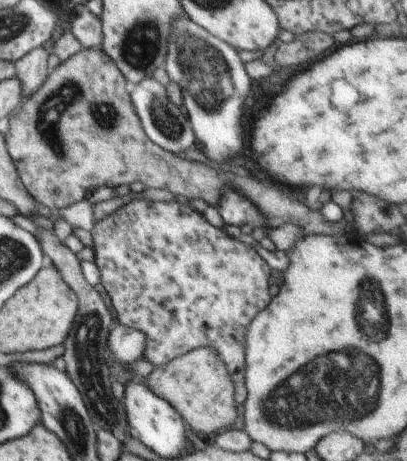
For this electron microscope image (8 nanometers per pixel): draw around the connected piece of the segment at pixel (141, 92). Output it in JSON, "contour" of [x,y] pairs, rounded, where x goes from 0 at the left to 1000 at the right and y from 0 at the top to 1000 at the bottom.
{"contour":[[[376,163],[359,165],[349,176],[332,180],[332,191],[319,202],[319,217],[327,223],[329,241],[344,256],[344,267],[356,291],[386,317],[425,334],[440,334],[440,330],[484,315],[479,289],[474,286],[467,260],[455,249],[455,241],[418,219],[408,189],[386,176]]]}

